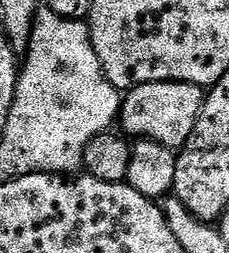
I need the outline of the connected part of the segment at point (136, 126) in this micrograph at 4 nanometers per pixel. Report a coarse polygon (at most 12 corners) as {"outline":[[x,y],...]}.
{"outline":[[145,83],[125,92],[120,127],[180,149],[203,88]]}

